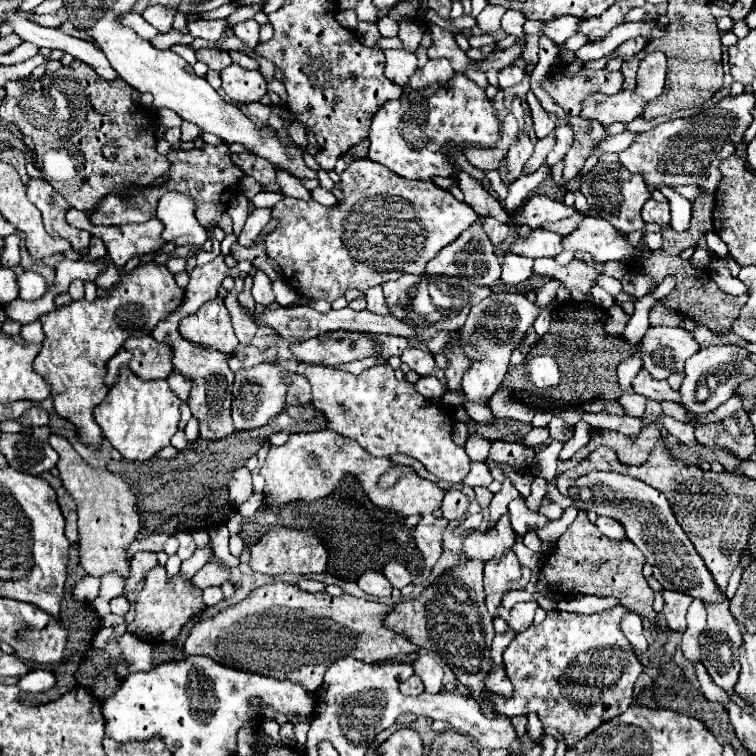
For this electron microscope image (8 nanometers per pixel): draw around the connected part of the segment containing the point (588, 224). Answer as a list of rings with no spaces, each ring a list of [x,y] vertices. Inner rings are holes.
[[[586,216],[578,228],[564,238],[564,250],[588,252],[598,264],[608,260],[632,260],[638,252],[618,228],[604,218],[592,216]]]

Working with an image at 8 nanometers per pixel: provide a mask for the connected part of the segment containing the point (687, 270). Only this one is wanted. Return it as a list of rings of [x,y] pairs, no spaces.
[[[700,190],[696,200],[694,200],[694,204],[692,204],[692,220],[690,220],[688,230],[676,232],[670,224],[664,224],[662,226],[664,246],[658,248],[658,250],[652,250],[650,256],[638,260],[638,264],[634,264],[632,270],[642,274],[642,276],[650,276],[656,284],[660,284],[666,276],[672,276],[676,280],[674,290],[668,296],[660,298],[658,302],[662,306],[670,308],[670,310],[676,310],[676,312],[684,314],[690,320],[696,320],[696,322],[708,326],[712,332],[724,332],[738,318],[738,312],[740,312],[740,308],[744,306],[746,300],[742,296],[726,294],[724,290],[718,288],[718,284],[714,282],[714,278],[712,278],[712,274],[708,270],[698,270],[698,268],[692,266],[690,260],[680,258],[680,254],[686,248],[695,247],[702,236],[706,236],[706,233],[714,230],[712,215],[714,204],[716,204],[714,194],[706,194],[706,190]]]

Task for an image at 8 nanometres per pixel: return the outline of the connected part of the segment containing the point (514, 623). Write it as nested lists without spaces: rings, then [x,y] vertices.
[[[536,601],[519,602],[511,610],[506,610],[503,606],[500,606],[498,613],[509,627],[519,633],[525,631],[532,624],[534,613],[538,607]]]

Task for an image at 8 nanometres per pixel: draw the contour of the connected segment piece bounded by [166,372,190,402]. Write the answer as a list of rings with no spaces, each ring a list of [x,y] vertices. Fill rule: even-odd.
[[[172,372],[172,374],[166,378],[166,382],[168,382],[168,386],[178,394],[178,398],[180,398],[180,400],[184,400],[184,402],[188,400],[190,384],[186,382],[186,378],[182,378],[180,374],[174,374],[174,372]]]

